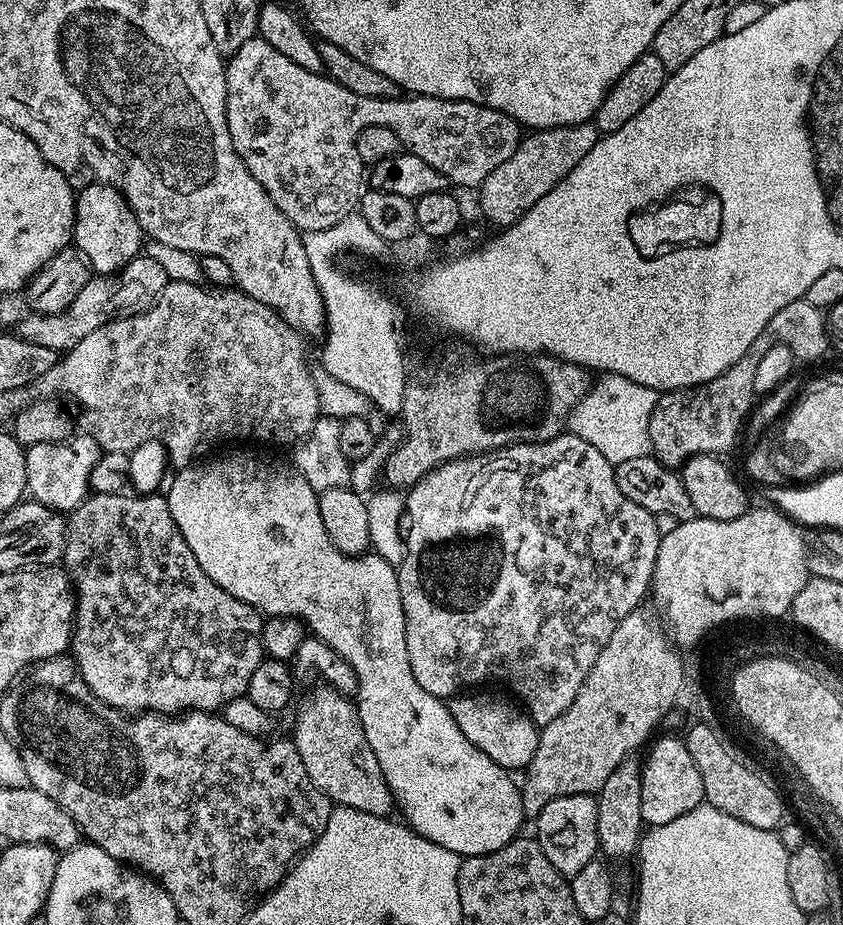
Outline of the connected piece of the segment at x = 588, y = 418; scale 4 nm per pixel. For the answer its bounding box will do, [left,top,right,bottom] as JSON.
[566,372,658,466]

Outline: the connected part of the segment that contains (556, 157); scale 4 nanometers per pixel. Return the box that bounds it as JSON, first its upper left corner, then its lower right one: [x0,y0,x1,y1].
[479,123,598,226]

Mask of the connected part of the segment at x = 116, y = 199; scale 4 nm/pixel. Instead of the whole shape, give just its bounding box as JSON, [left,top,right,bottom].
[72,184,146,276]

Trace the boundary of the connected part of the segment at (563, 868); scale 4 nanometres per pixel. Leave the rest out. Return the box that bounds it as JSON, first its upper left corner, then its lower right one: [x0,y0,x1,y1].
[534,794,600,878]

